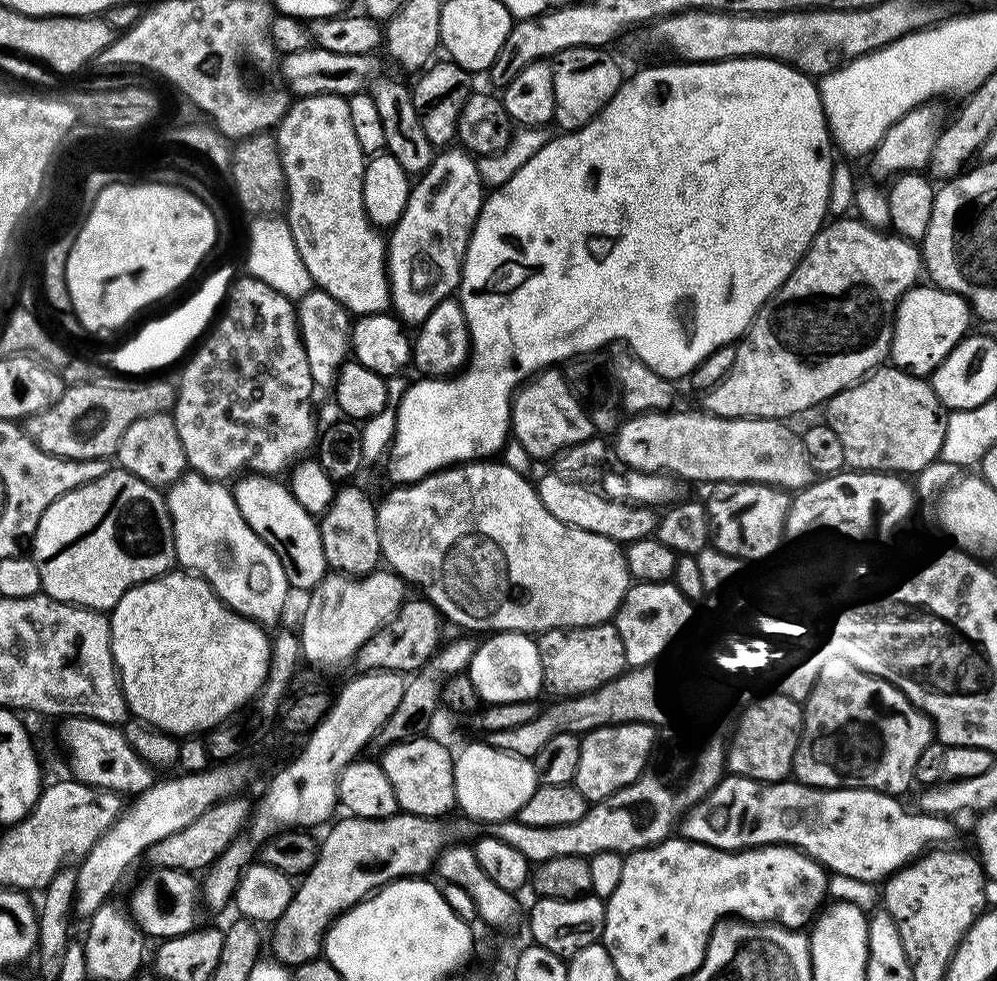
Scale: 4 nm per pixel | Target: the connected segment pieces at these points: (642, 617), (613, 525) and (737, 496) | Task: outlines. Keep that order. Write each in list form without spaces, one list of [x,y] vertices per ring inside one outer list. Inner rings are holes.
[[[633,583],[614,617],[622,646],[626,650],[626,665],[642,668],[645,664],[659,661],[659,656],[679,638],[680,631],[691,622],[692,608],[694,601],[686,598],[686,594],[682,594],[675,583]]]
[[[544,476],[536,484],[536,492],[540,495],[542,506],[554,514],[562,522],[575,528],[590,530],[594,534],[602,534],[617,542],[631,542],[651,537],[656,531],[658,512],[655,507],[643,504],[624,503],[612,500],[605,494],[597,493],[576,480],[567,480],[564,476]]]
[[[721,480],[711,485],[712,493],[706,499],[709,526],[711,528],[710,540],[715,551],[724,556],[733,556],[736,560],[764,560],[772,556],[785,543],[784,523],[790,503],[790,496],[785,489],[774,488],[771,484],[739,484],[733,480]]]

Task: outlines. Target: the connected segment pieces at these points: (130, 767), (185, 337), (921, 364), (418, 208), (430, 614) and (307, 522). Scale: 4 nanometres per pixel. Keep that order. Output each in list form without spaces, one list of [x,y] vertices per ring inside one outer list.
[[[81,716],[65,717],[59,724],[60,740],[70,756],[71,775],[77,782],[115,794],[137,794],[154,783],[154,769],[131,748],[123,731],[115,724],[103,724]]]
[[[220,268],[213,276],[206,277],[201,282],[200,289],[189,300],[182,301],[173,312],[168,312],[165,316],[150,321],[149,324],[139,325],[135,332],[140,335],[140,340],[136,340],[136,344],[128,344],[128,360],[132,360],[132,376],[140,378],[145,374],[155,373],[152,372],[155,368],[168,368],[180,355],[183,357],[193,347],[192,341],[196,339],[199,341],[209,331],[218,309],[228,295],[233,279],[233,273],[230,274],[226,269]]]
[[[935,286],[911,288],[896,304],[896,321],[892,323],[892,351],[890,360],[897,368],[912,373],[913,376],[931,377],[932,371],[939,366],[954,350],[959,340],[969,335],[968,323],[974,320],[974,313],[967,300],[958,294],[947,292]]]
[[[446,148],[437,153],[431,165],[409,189],[406,209],[402,218],[392,226],[386,242],[391,307],[395,315],[410,326],[418,326],[438,302],[449,299],[459,289],[465,252],[484,201],[484,183],[477,161],[462,148],[452,149]]]
[[[423,598],[405,599],[397,612],[385,621],[381,628],[373,632],[372,637],[357,650],[354,664],[357,664],[360,672],[386,670],[416,674],[428,664],[441,647],[440,624],[442,625],[441,614],[431,602]]]
[[[256,473],[243,475],[233,485],[234,500],[246,524],[277,554],[286,570],[289,587],[308,592],[328,573],[319,523],[302,509],[291,489],[280,482],[275,477]]]

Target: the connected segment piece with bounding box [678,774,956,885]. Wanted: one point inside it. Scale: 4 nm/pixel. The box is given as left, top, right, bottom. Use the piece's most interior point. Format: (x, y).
(857, 832)

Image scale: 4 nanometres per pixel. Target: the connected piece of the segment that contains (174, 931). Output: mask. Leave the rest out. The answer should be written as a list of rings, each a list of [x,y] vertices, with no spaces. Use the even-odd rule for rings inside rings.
[[[156,868],[145,880],[137,882],[126,908],[145,937],[160,936],[159,939],[165,941],[197,927],[196,900],[198,904],[198,880],[193,873],[173,868]]]

